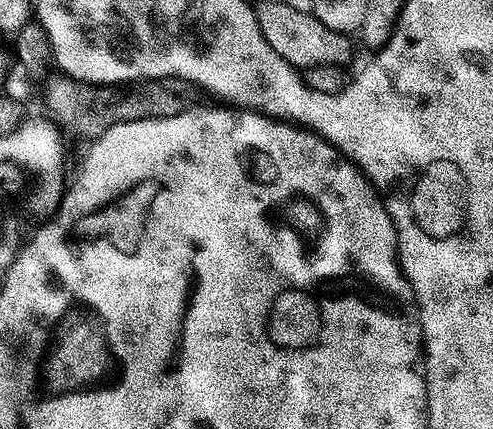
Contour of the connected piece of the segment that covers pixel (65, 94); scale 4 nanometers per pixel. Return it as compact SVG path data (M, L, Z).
M54 72L47 80L42 94L46 97L47 108L51 110L49 113L67 131L75 130L80 137L86 138L85 140L93 140L108 132L108 128L116 124L132 120L180 116L180 112L189 110L195 105L196 90L182 78L148 78L137 84L93 86L91 82L78 81L63 72Z

